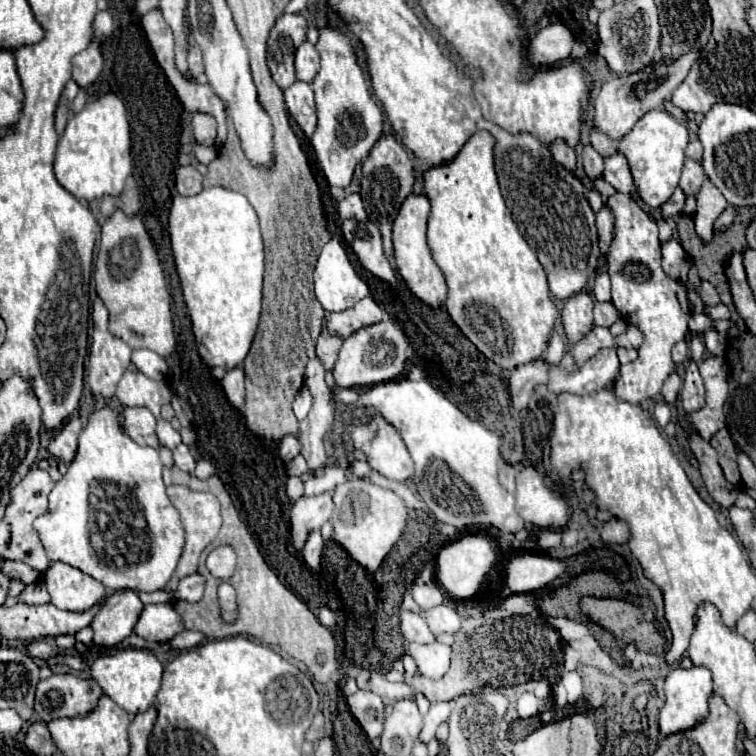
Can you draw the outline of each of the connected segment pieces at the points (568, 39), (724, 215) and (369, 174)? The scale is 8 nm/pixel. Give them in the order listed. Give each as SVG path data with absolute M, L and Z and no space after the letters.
M550 23L546 29L538 31L538 33L529 40L529 56L537 60L536 65L554 65L554 63L560 63L562 59L570 57L570 53L572 53L572 43L574 43L574 37L572 37L572 33L568 31L568 27L564 27L562 23Z
M728 205L728 207L718 215L718 219L714 221L714 225L716 225L714 229L728 229L728 227L732 227L736 215L738 215L738 207Z
M380 137L380 141L374 145L374 149L370 151L370 155L364 161L362 167L362 201L368 213L368 219L372 223L378 225L382 239L384 239L384 255L386 259L392 263L394 261L394 253L392 253L392 223L394 217L402 205L402 201L412 193L412 185L414 185L414 171L412 171L412 163L408 159L408 153L404 149L404 145L394 137Z

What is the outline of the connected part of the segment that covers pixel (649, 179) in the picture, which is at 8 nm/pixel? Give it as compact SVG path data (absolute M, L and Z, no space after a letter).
M654 109L648 111L636 125L634 129L622 137L618 143L618 151L628 159L638 197L652 209L662 207L672 191L678 187L682 165L684 165L684 151L688 145L688 129L684 123L676 121L668 111L664 109Z

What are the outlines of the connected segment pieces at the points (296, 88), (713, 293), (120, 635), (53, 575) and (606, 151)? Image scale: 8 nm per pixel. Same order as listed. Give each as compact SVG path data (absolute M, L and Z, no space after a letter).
M296 81L284 91L286 105L294 121L302 127L302 131L310 137L316 129L316 107L314 107L314 93L310 83Z
M702 281L700 285L700 297L706 305L718 305L720 303L720 297L718 297L718 291L714 289L714 285L710 281Z
M116 591L106 597L106 603L90 623L94 629L94 643L102 647L116 647L134 633L134 625L144 609L136 591Z
M56 561L46 569L44 581L52 603L66 611L86 611L106 595L100 581L62 561Z
M590 129L590 143L602 157L610 157L616 153L616 145L604 133L598 133L596 129Z

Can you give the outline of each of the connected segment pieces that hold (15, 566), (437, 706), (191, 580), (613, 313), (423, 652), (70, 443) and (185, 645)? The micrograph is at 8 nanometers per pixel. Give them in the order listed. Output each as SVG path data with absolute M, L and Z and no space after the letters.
M6 561L2 567L2 573L6 573L10 579L20 579L26 585L36 583L42 577L42 571L36 571L22 561Z
M434 703L434 705L430 707L430 711L428 711L428 715L424 717L424 729L422 729L422 733L420 733L420 741L428 743L428 741L434 737L436 727L438 727L442 721L446 721L448 715L450 715L448 703Z
M198 573L194 575L188 575L180 581L178 589L176 589L176 599L178 601L188 601L188 603L194 603L194 601L200 601L202 599L202 593L204 593L204 583L206 579Z
M596 303L596 307L594 307L594 323L598 327L610 327L618 319L620 319L620 313L612 303Z
M410 643L408 645L410 655L416 659L418 671L430 679L440 679L446 671L444 665L450 665L450 647L444 643L432 643L432 645L418 645Z
M72 417L50 441L48 451L58 457L60 461L64 461L66 465L72 463L76 449L78 449L78 435L82 431L82 423L78 417Z
M182 631L178 633L178 637L174 637L170 643L176 651L182 651L182 649L192 649L196 645L200 645L206 637L200 633L200 631Z

